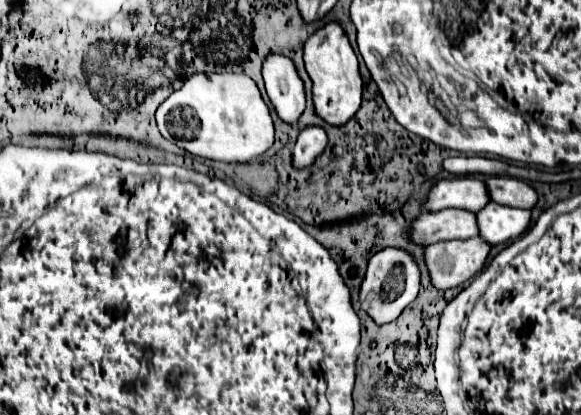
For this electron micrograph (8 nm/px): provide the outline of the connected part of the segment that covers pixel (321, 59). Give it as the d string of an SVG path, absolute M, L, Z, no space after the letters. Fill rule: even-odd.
M330 21L308 37L304 45L304 63L314 83L312 93L314 93L316 113L330 125L344 125L360 107L362 77L358 71L356 53L340 23Z

